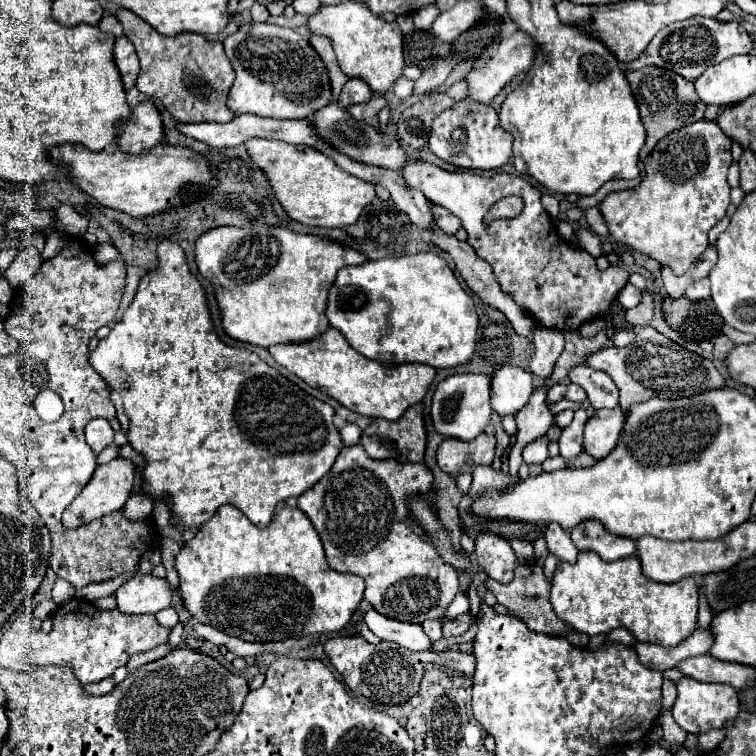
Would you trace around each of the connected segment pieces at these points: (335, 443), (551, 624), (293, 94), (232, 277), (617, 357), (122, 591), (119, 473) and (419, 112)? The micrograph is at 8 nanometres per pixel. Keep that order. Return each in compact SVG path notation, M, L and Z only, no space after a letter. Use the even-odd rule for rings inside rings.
M160 241L156 253L158 253L158 267L148 271L142 277L134 301L130 303L130 307L126 309L122 319L114 325L110 335L98 343L96 351L90 353L90 363L96 369L96 373L100 373L106 379L106 383L110 383L112 403L116 407L122 431L128 435L128 443L138 453L142 453L146 457L148 467L144 471L144 485L142 485L144 491L148 491L152 497L158 497L158 499L162 499L164 495L170 495L174 501L174 517L178 519L182 529L200 527L216 513L216 509L220 505L226 505L226 503L238 507L256 527L266 527L272 521L274 509L280 501L286 501L288 497L300 497L304 491L308 491L312 485L316 485L316 481L320 481L332 469L332 465L342 449L340 433L332 423L334 409L328 403L308 395L292 381L288 381L274 367L270 367L266 361L262 361L256 353L252 353L248 349L228 347L214 331L214 323L210 319L210 309L208 309L208 301L206 301L206 291L200 285L200 281L190 273L188 263L186 263L186 255L180 249L180 245L176 245L172 241ZM122 383L128 383L128 389L122 391Z
M538 561L518 563L516 569L514 569L514 579L512 579L510 583L498 583L498 581L486 579L486 581L484 581L484 591L492 591L494 597L496 597L496 601L498 601L500 605L504 605L506 611L508 611L510 615L522 619L522 621L524 621L532 631L536 631L536 633L544 633L544 635L560 635L560 637L562 637L564 633L574 631L574 629L570 629L568 625L564 625L564 621L560 621L560 619L556 617L556 613L554 613L554 609L552 609L552 605L550 605L550 579L544 575L544 565L540 565Z
M248 23L224 39L224 51L236 73L226 101L234 115L252 113L272 119L310 119L312 113L332 103L324 63L312 45L294 29Z
M268 225L220 227L196 241L196 265L216 289L224 331L258 347L304 343L324 333L330 327L324 309L336 273L366 261L366 255L336 241Z
M644 327L638 333L636 347L632 345L622 349L620 347L600 349L588 357L586 365L608 373L616 381L620 389L620 407L624 411L628 411L636 403L652 399L654 395L664 399L676 399L676 397L694 397L696 393L706 393L708 389L726 387L726 381L714 367L712 359L706 359L694 351L684 349L682 345L670 341L652 327Z
M134 575L122 583L114 595L118 609L126 615L156 613L172 603L170 583L154 575Z
M116 457L112 459L110 463L104 463L100 465L90 483L86 485L86 489L72 501L72 505L64 511L62 515L62 521L64 521L64 527L68 529L76 529L88 521L94 521L94 519L100 519L108 513L114 513L116 509L122 509L130 491L132 491L132 485L134 485L134 477L136 477L136 467L130 459L124 459L124 457Z
M458 81L446 91L426 95L418 99L414 105L410 105L398 121L398 137L402 143L418 149L424 147L430 137L430 125L434 117L438 117L444 109L452 107L454 103L468 97L468 85L466 81Z

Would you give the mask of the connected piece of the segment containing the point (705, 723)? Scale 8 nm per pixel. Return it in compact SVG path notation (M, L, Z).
M682 677L678 681L678 697L672 707L674 721L686 731L686 733L708 733L712 729L722 729L726 721L734 721L740 711L740 699L738 691L730 685L722 683L700 683L690 677Z

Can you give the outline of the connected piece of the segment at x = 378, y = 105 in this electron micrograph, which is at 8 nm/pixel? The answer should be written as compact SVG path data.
M376 95L376 97L372 97L368 103L352 105L352 107L348 107L346 111L348 111L352 117L356 117L356 119L370 119L370 117L378 115L378 111L380 111L384 105L386 105L386 99L384 99L382 95Z

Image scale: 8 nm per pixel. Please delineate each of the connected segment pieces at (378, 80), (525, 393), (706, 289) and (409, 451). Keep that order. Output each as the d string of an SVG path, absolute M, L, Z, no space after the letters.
M344 1L338 5L320 7L318 13L308 17L306 27L312 35L328 37L342 73L366 81L374 93L390 91L394 81L402 75L404 53L398 23L382 21L378 15L372 15L366 5L360 5L360 1Z
M506 365L492 375L492 409L500 417L514 417L516 413L520 413L530 401L532 393L532 373L520 367Z
M702 279L694 285L690 285L686 289L686 297L692 299L692 301L702 301L702 299L710 299L710 281L708 279Z
M422 403L412 405L404 417L398 421L374 419L366 431L362 431L360 445L372 459L394 459L400 463L422 463L426 451L426 425L424 425L424 407Z

